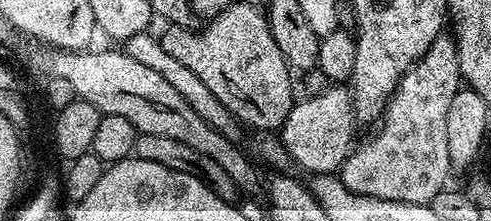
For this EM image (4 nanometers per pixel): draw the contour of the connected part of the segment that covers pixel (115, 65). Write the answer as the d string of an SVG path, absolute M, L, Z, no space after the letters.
M53 48L48 53L40 53L36 57L36 65L48 77L66 79L74 87L77 98L90 102L101 114L122 115L133 125L137 133L146 135L162 135L165 139L178 139L178 143L186 143L194 147L194 151L202 151L202 155L210 155L230 179L234 179L237 190L252 195L256 189L256 169L252 161L239 148L237 142L226 139L158 71L150 71L142 63L130 59L123 51L116 53L112 49L104 49L101 53L91 51L69 51L62 48Z

